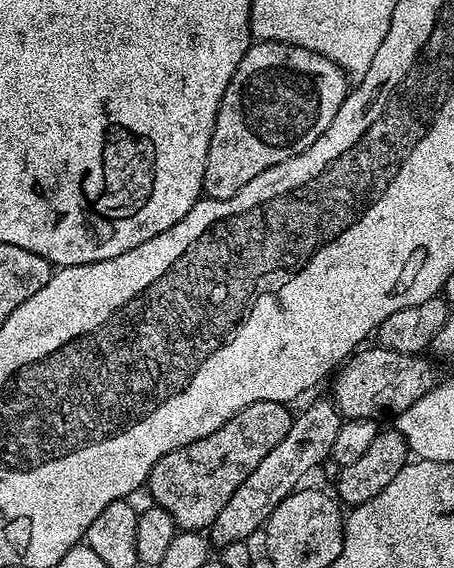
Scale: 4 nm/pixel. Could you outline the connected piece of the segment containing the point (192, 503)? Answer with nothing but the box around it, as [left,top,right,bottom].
[146,402,293,532]

